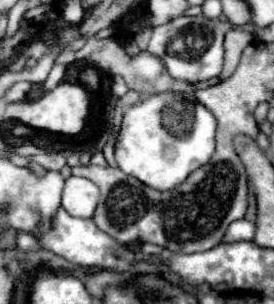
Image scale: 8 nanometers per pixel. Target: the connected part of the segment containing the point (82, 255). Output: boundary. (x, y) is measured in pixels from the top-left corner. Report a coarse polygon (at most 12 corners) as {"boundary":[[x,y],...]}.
{"boundary":[[63,207],[35,229],[51,253],[79,267],[125,271],[135,261],[93,219]]}

